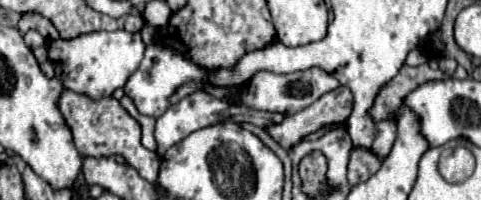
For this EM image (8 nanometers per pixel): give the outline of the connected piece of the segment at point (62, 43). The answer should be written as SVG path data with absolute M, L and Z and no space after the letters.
M95 31L75 39L55 39L47 43L47 57L55 67L55 77L65 89L87 95L91 99L111 97L115 89L121 89L131 73L137 71L143 59L145 43L141 33L129 31Z

